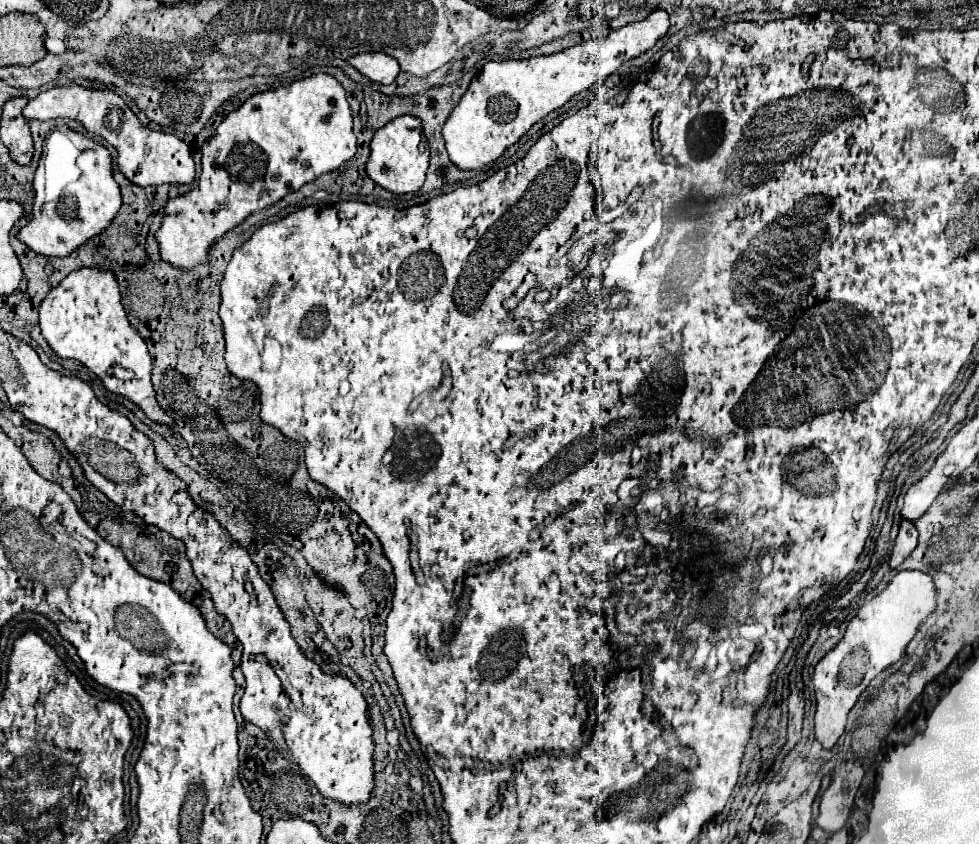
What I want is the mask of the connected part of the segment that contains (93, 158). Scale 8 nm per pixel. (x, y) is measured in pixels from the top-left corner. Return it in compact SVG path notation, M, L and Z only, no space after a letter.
M68 125L52 129L34 175L32 219L18 231L18 239L34 253L66 257L82 243L102 233L122 205L118 183L112 177L110 151L72 131Z

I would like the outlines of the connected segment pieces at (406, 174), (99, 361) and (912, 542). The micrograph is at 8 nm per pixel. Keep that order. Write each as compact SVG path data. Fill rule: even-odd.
M402 115L374 133L370 143L370 157L366 161L366 173L376 185L384 187L390 193L416 193L424 185L428 157L430 149L428 143L422 143L420 119L412 115Z
M82 267L70 273L56 289L52 289L38 307L40 329L52 351L62 359L76 359L94 371L104 387L110 393L124 395L134 401L152 421L174 425L172 417L168 417L158 401L150 383L152 359L148 355L146 343L140 333L128 323L124 307L120 303L120 289L116 275L112 271ZM114 365L126 369L124 377L110 373Z
M900 521L900 529L898 529L898 537L896 537L896 543L894 543L894 549L892 549L892 555L888 559L888 565L890 569L896 569L910 553L912 549L916 547L918 543L918 531L914 527L914 523L910 521Z

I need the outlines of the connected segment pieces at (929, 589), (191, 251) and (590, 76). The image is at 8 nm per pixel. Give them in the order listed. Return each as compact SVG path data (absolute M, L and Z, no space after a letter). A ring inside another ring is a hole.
M898 571L890 583L870 601L866 601L856 617L846 625L844 637L840 639L840 643L830 649L814 667L814 697L816 697L816 715L814 715L814 733L816 733L816 741L824 747L824 749L832 749L832 745L838 741L838 737L844 733L844 725L846 725L846 717L848 711L854 707L854 703L858 701L860 693L866 689L866 681L872 681L880 671L884 671L888 665L892 665L896 661L896 655L900 657L908 645L908 641L916 635L918 625L924 621L924 617L928 617L934 611L934 587L932 587L932 577L928 573L922 571Z
M318 73L272 91L256 93L220 121L200 151L202 173L196 189L190 189L188 193L164 203L162 227L156 233L162 259L184 269L202 263L208 257L212 241L230 231L234 225L242 223L250 213L274 205L284 195L298 191L302 185L338 169L342 163L354 157L356 137L352 133L352 113L346 93L328 73Z
M656 9L644 21L620 27L604 39L590 39L564 51L524 61L490 61L482 65L442 127L450 161L462 171L482 169L496 161L542 117L560 109L576 93L604 81L626 61L652 49L654 43L666 35L668 25L668 13Z

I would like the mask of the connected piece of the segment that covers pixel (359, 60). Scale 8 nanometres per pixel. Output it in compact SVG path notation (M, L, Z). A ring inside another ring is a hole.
M360 53L350 59L350 65L358 69L362 75L366 75L370 81L384 85L392 83L400 73L398 61L384 53Z

